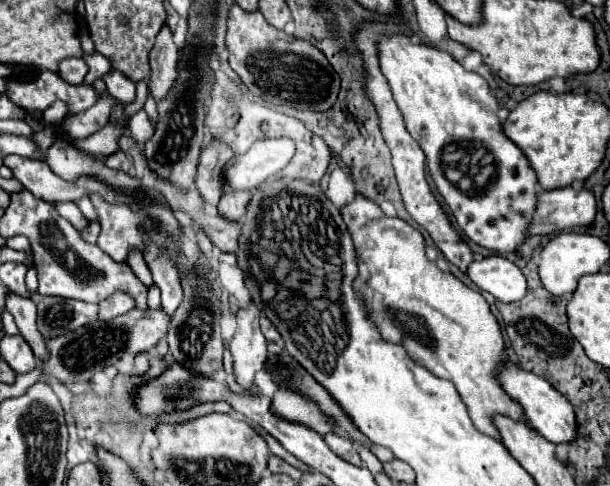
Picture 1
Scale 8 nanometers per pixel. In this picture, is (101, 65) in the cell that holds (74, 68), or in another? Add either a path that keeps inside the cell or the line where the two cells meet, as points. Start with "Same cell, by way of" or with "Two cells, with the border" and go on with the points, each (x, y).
Two cells, with the border (82, 58), (85, 59), (87, 65), (89, 65), (89, 72), (85, 77), (85, 82)

